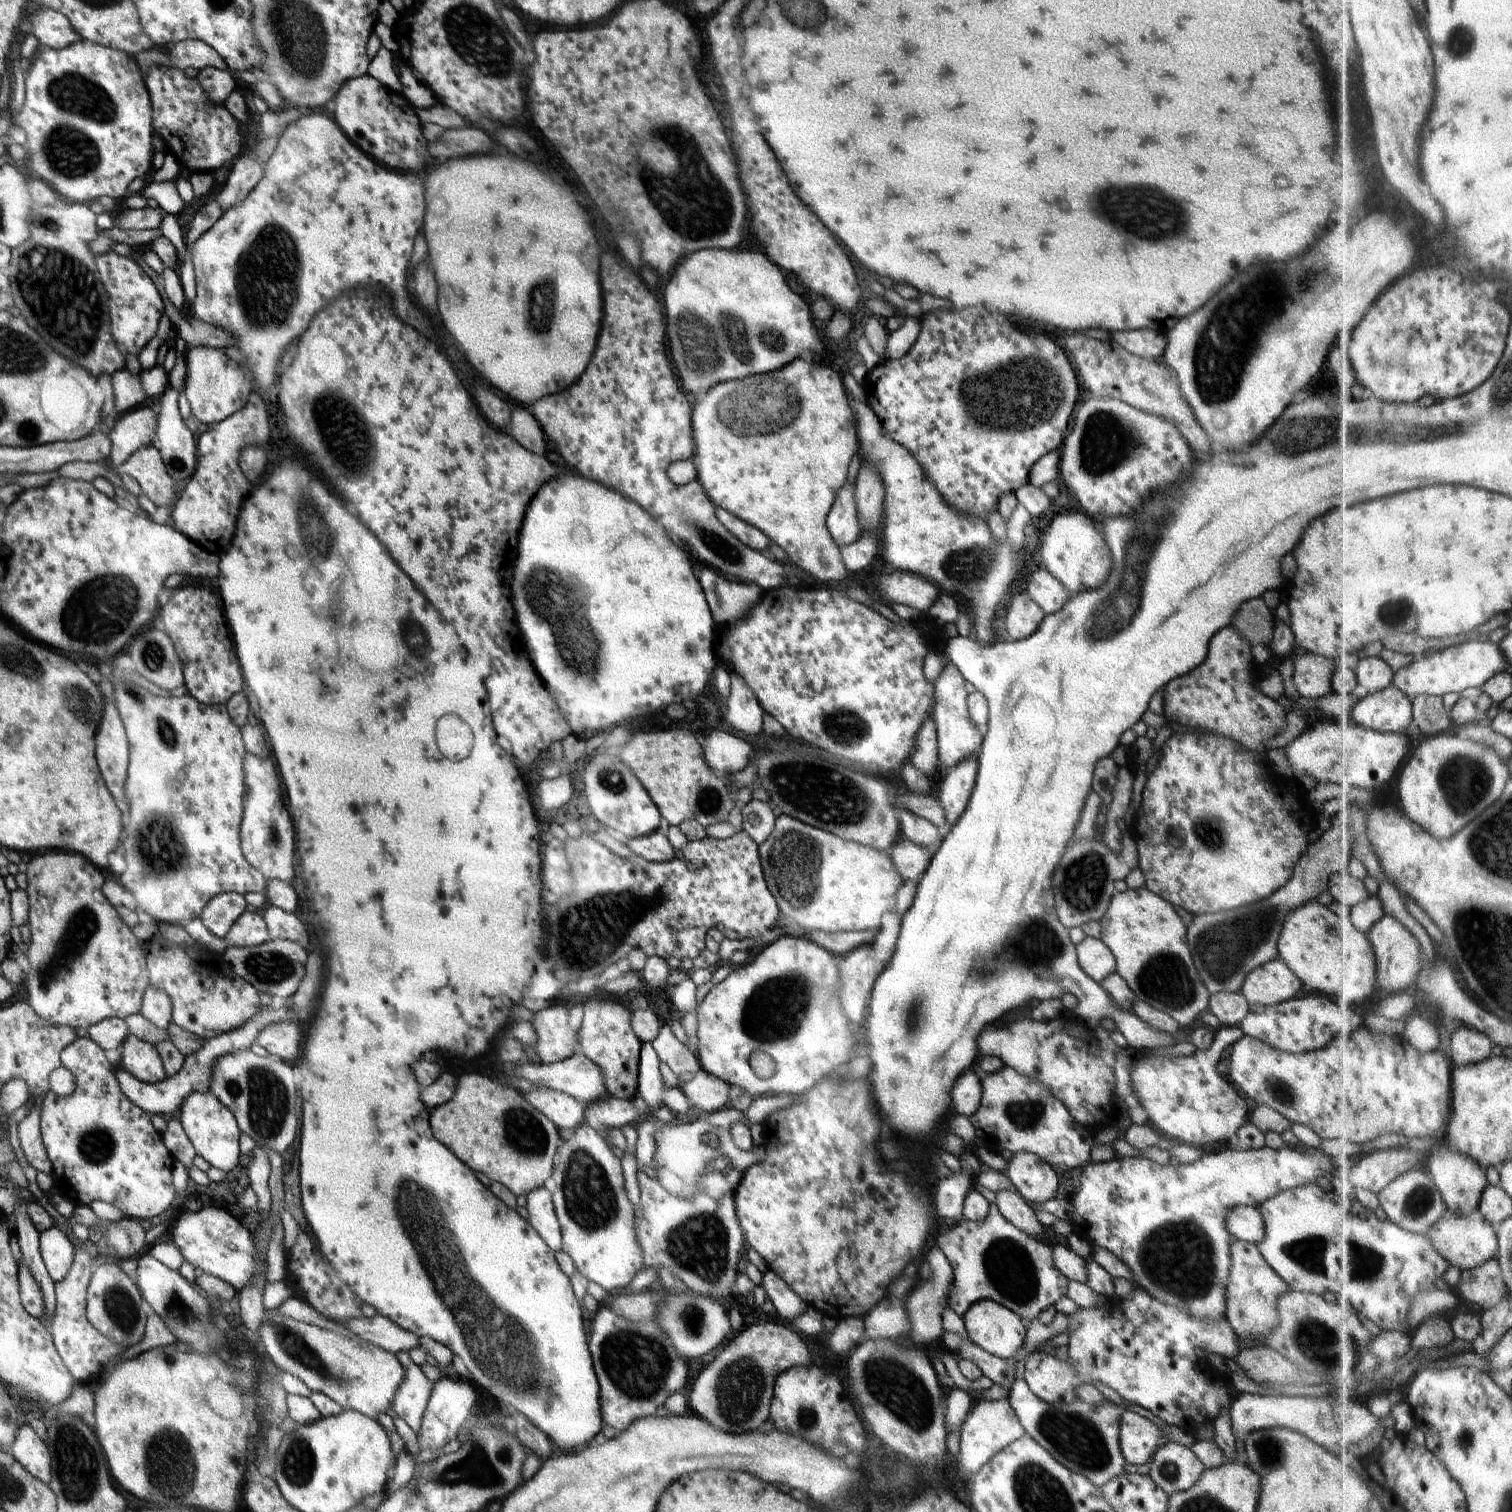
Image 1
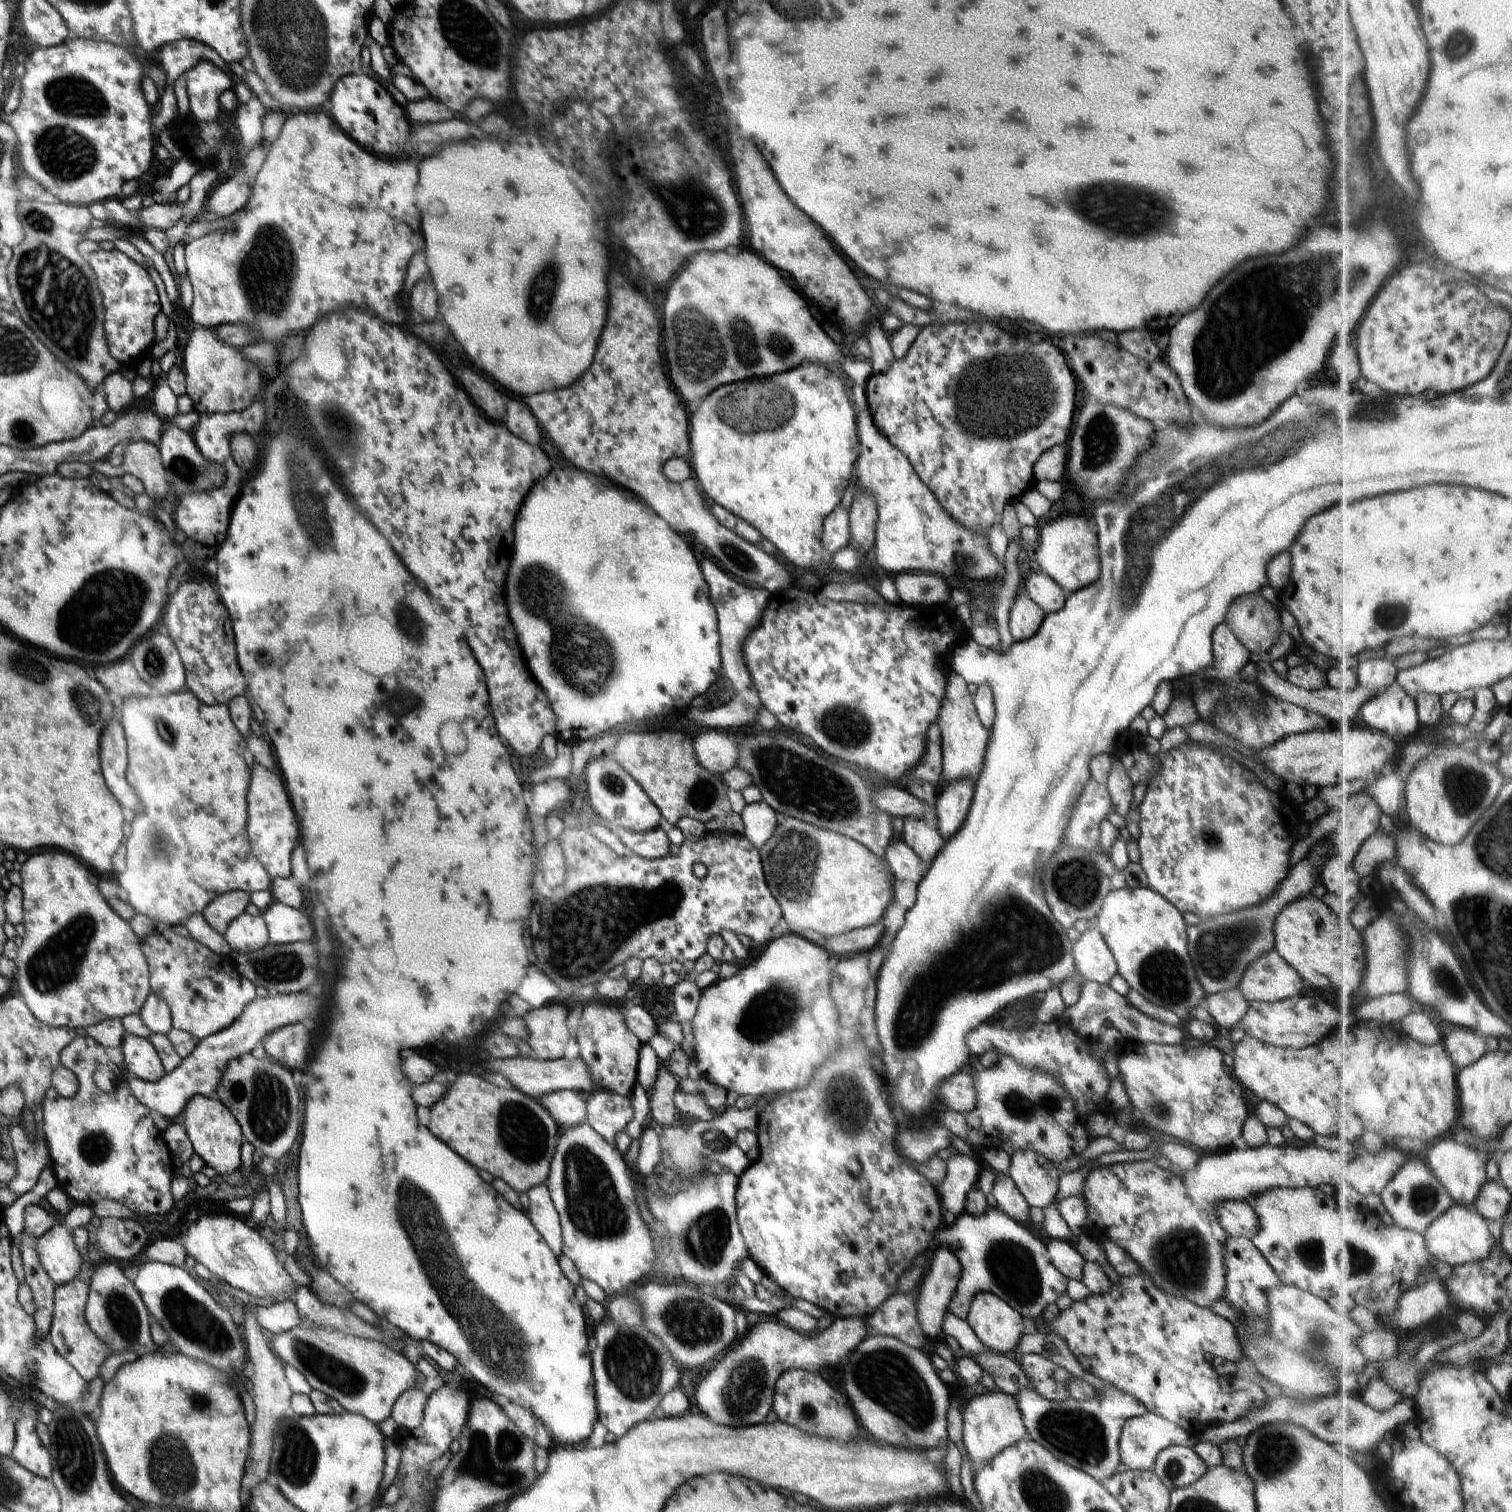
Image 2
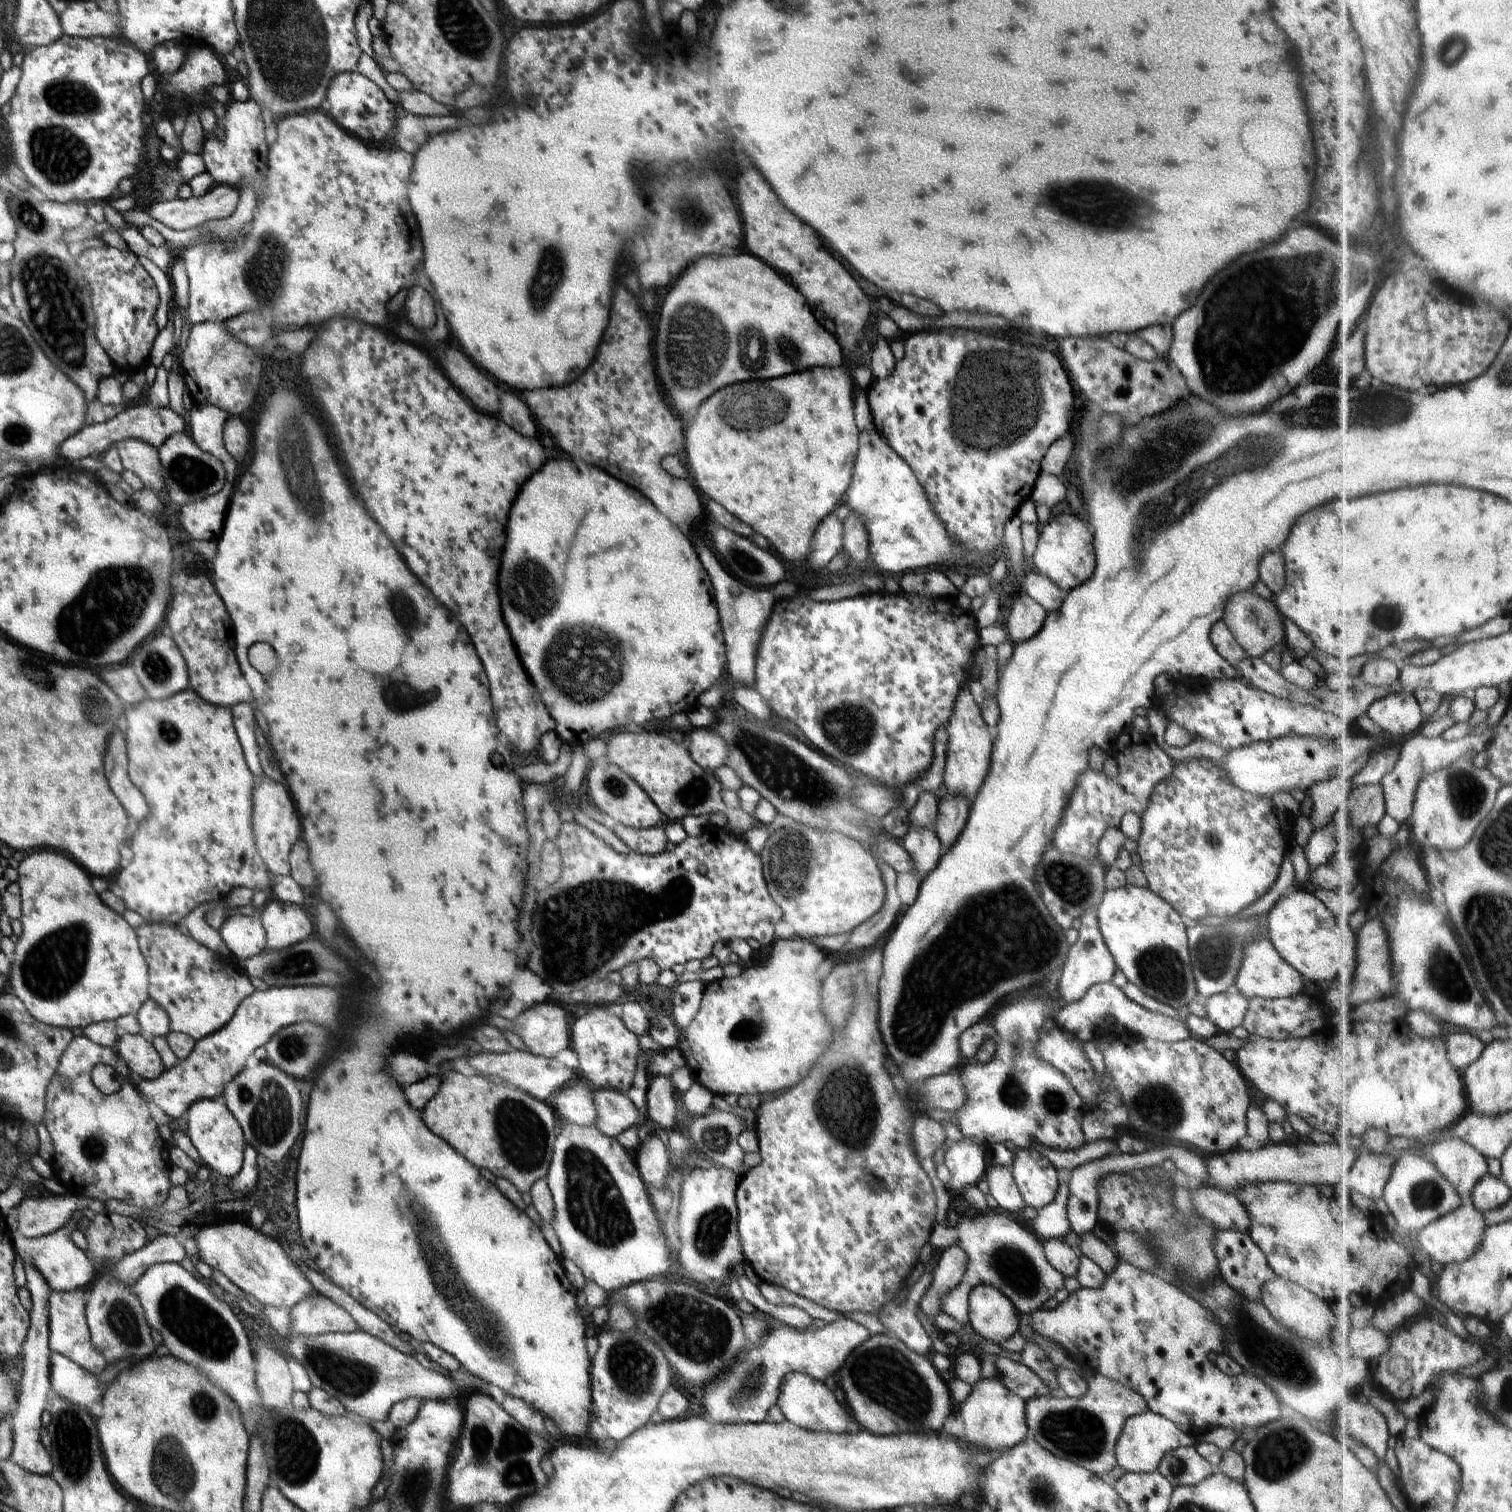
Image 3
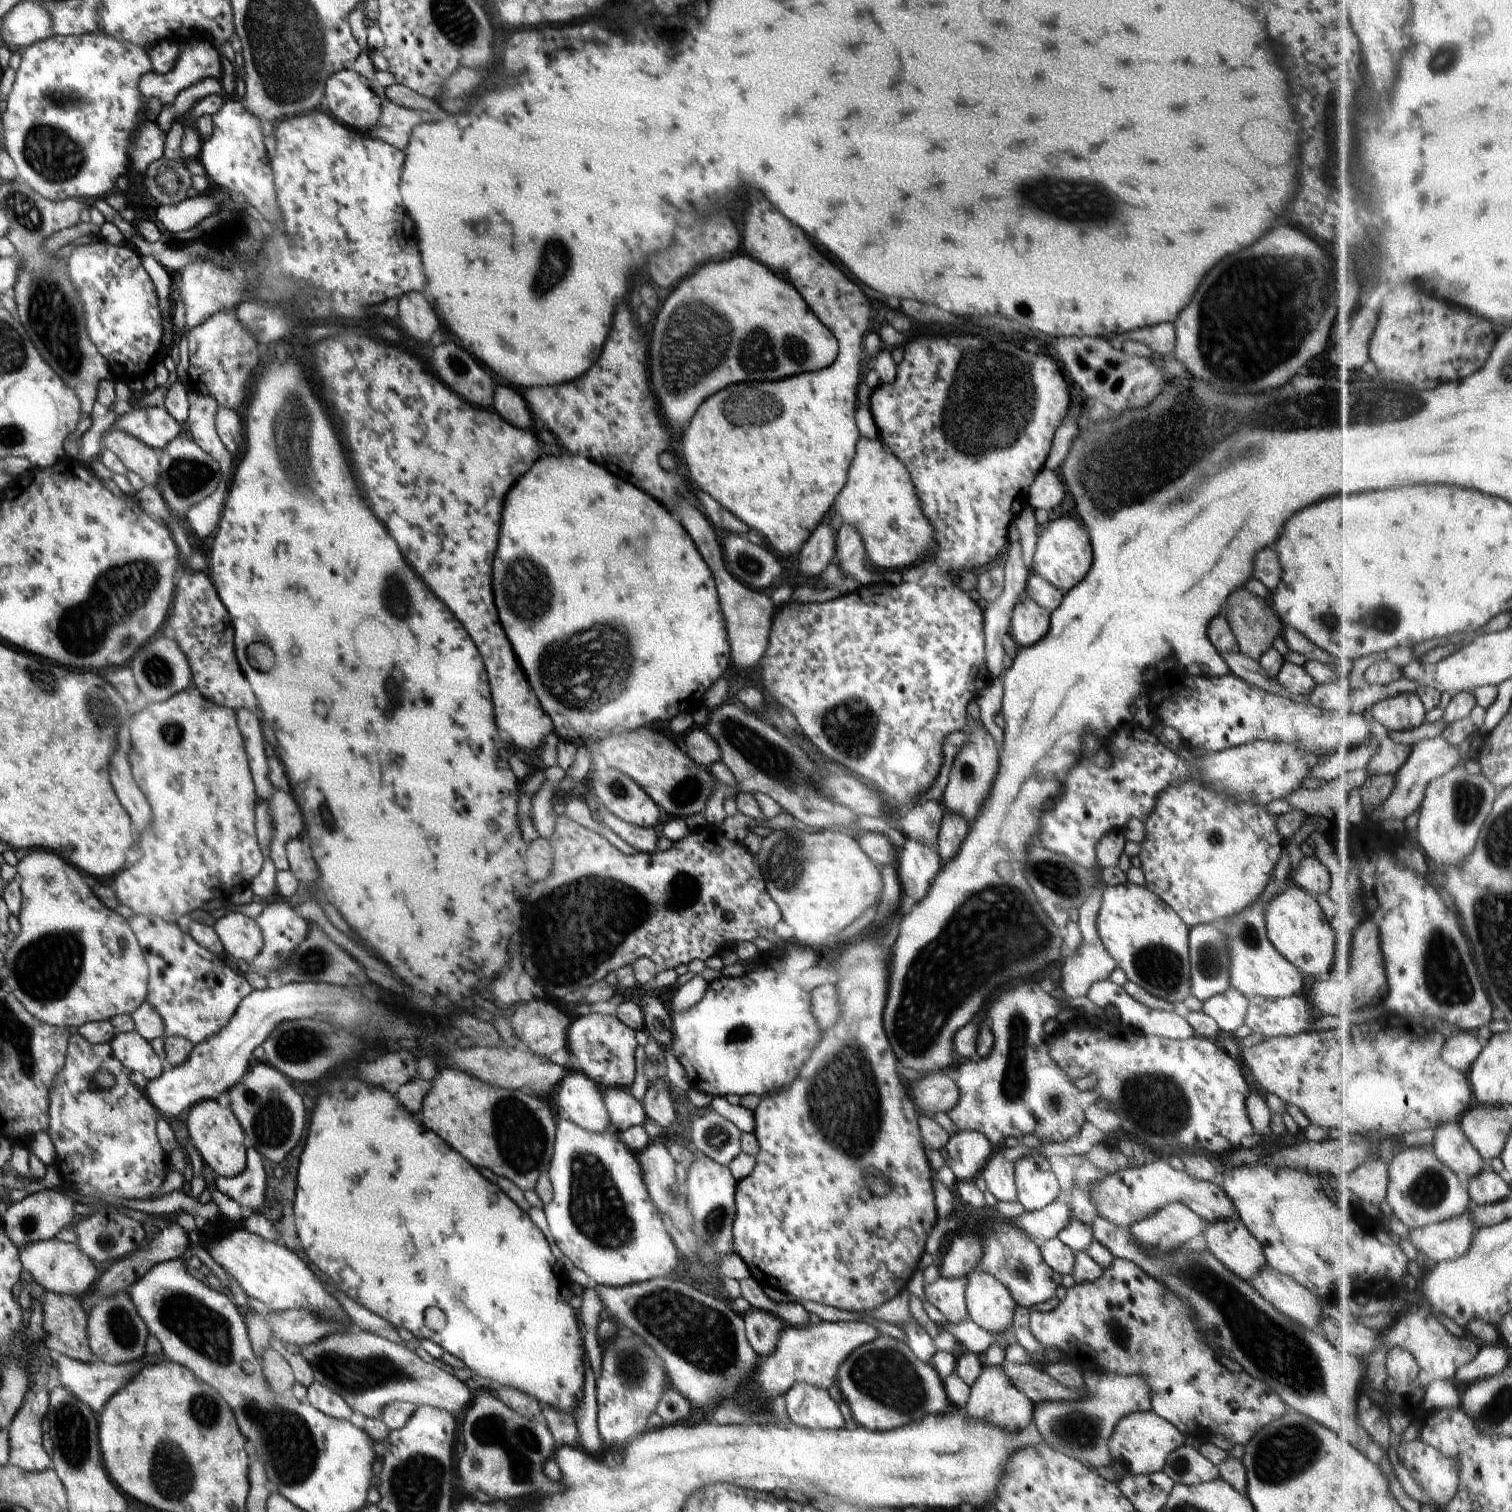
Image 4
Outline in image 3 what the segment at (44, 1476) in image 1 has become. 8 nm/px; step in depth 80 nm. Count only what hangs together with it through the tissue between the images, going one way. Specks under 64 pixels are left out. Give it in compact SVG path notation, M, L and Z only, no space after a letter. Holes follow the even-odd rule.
M24 1263L24 1270L27 1280L27 1289L31 1294L33 1304L29 1312L30 1326L26 1340L23 1344L23 1374L20 1382L20 1394L18 1398L18 1411L14 1418L11 1418L13 1430L13 1449L10 1460L20 1468L29 1473L37 1475L50 1475L53 1469L53 1462L50 1453L46 1451L40 1442L39 1430L44 1422L44 1414L48 1408L50 1397L49 1383L49 1294L50 1285L46 1279L30 1263Z

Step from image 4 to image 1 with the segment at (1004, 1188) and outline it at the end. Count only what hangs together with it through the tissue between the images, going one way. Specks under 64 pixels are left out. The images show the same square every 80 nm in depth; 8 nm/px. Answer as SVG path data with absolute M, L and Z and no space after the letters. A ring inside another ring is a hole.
M1014 1188L995 1193L994 1203L1010 1224L1016 1225L1016 1228L1028 1236L1040 1236L1044 1232L1045 1229L1038 1220L1035 1210Z

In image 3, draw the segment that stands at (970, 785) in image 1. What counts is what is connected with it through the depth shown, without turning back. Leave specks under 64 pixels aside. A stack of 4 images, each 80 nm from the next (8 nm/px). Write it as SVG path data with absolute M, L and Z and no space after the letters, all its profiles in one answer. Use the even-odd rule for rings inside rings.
M942 793L939 797L935 833L944 851L947 851L964 830L971 806L969 800L962 795Z

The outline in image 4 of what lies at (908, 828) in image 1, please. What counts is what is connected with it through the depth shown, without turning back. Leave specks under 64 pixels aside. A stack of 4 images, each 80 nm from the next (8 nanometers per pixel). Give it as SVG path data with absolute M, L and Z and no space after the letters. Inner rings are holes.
M906 838L897 869L902 890L916 901L926 896L930 883L942 868L940 855L928 845Z

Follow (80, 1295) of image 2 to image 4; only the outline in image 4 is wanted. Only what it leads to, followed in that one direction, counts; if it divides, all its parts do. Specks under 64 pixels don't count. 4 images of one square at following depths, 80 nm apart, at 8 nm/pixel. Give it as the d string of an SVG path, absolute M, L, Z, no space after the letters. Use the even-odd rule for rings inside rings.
M44 1291L41 1298L43 1312L43 1341L53 1352L58 1352L68 1358L83 1362L96 1363L97 1358L89 1347L87 1335L87 1313L83 1306L83 1298L70 1295L57 1295Z

